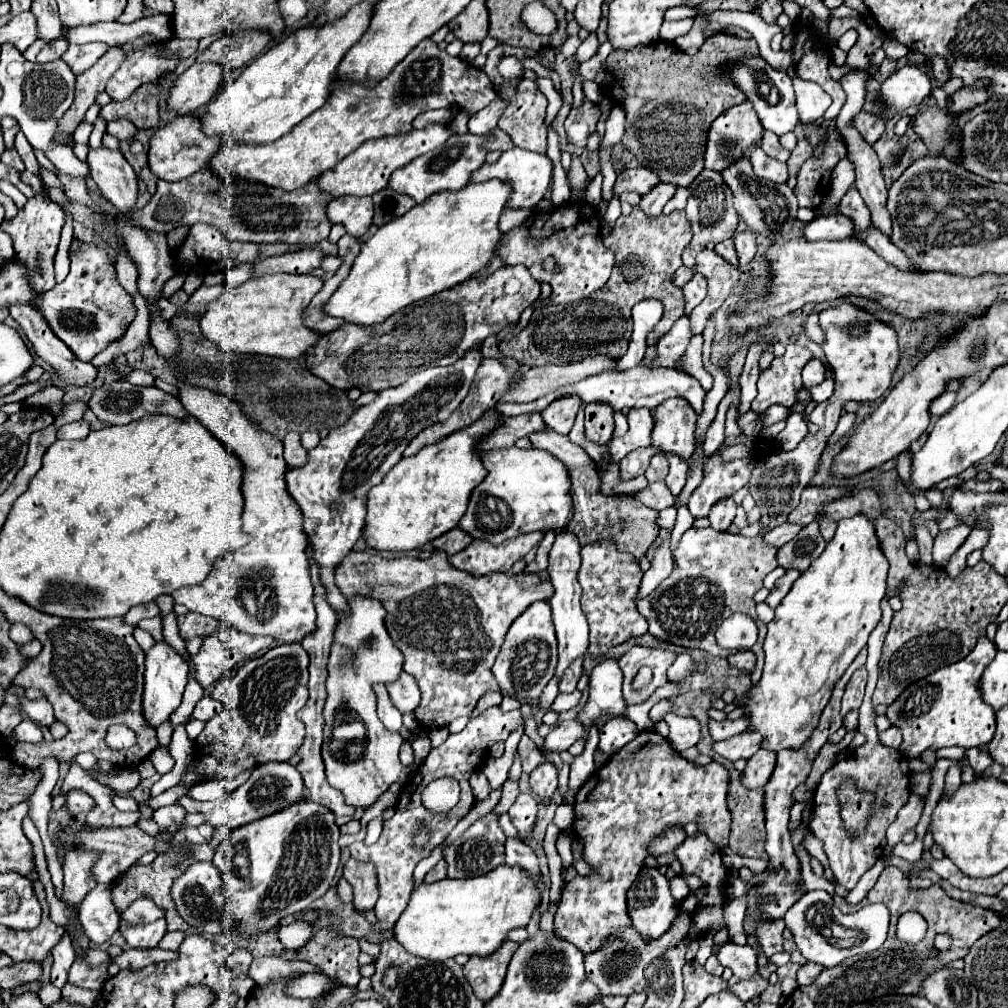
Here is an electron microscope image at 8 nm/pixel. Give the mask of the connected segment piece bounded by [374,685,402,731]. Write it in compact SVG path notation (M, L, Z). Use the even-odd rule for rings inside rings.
M374 685L374 691L378 695L378 717L386 725L386 729L402 729L402 713L392 705L390 695L386 691L386 685Z

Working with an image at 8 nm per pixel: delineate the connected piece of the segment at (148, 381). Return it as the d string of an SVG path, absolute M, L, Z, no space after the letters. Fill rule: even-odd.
M132 371L132 377L128 381L132 381L134 385L142 385L142 387L154 385L154 377L150 373L144 373L144 371Z

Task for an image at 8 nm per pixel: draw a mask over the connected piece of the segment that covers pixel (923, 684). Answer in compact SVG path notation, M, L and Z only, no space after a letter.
M986 637L978 639L978 645L970 655L950 667L944 667L920 681L910 683L902 695L888 705L888 721L902 731L900 753L906 759L918 759L924 751L938 751L942 747L980 747L992 741L996 729L996 715L990 705L986 705L978 693L978 681L986 665L994 659L994 643Z

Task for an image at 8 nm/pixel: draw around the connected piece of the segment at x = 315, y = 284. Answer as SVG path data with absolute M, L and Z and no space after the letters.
M290 273L264 275L248 279L238 287L226 287L218 299L208 303L206 313L200 317L202 335L224 353L252 353L282 359L302 357L322 337L302 325L302 311L320 289L322 281L318 277Z

